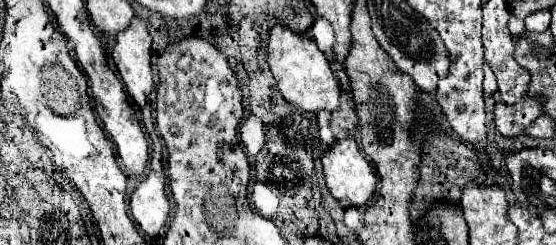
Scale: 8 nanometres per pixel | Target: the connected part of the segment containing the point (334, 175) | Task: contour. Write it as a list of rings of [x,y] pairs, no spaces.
[[[353,138],[335,140],[331,148],[321,152],[321,162],[323,162],[323,170],[325,170],[327,188],[335,200],[339,200],[345,206],[365,206],[371,200],[375,186],[377,186],[377,178],[375,178],[373,166],[359,152]]]

